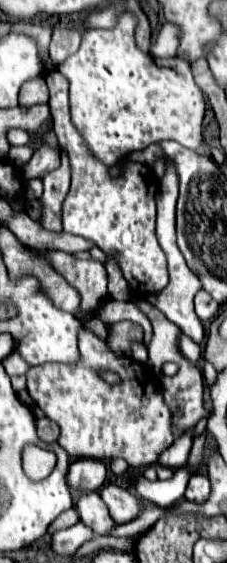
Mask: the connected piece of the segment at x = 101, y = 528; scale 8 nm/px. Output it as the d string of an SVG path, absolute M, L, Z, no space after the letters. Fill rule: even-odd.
M81 493L77 503L77 513L89 529L95 529L95 535L109 535L109 529L113 529L115 521L109 517L107 505L99 497L99 493Z

